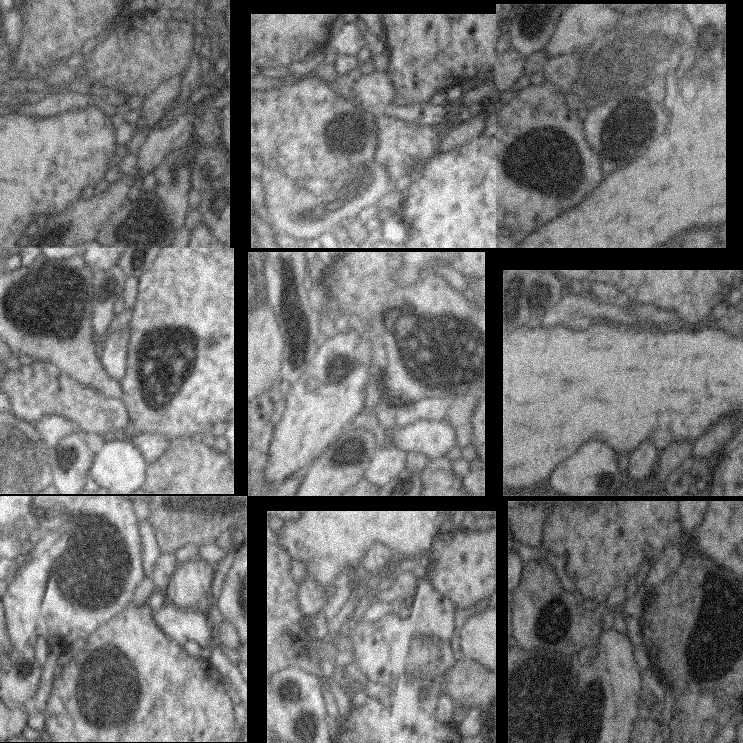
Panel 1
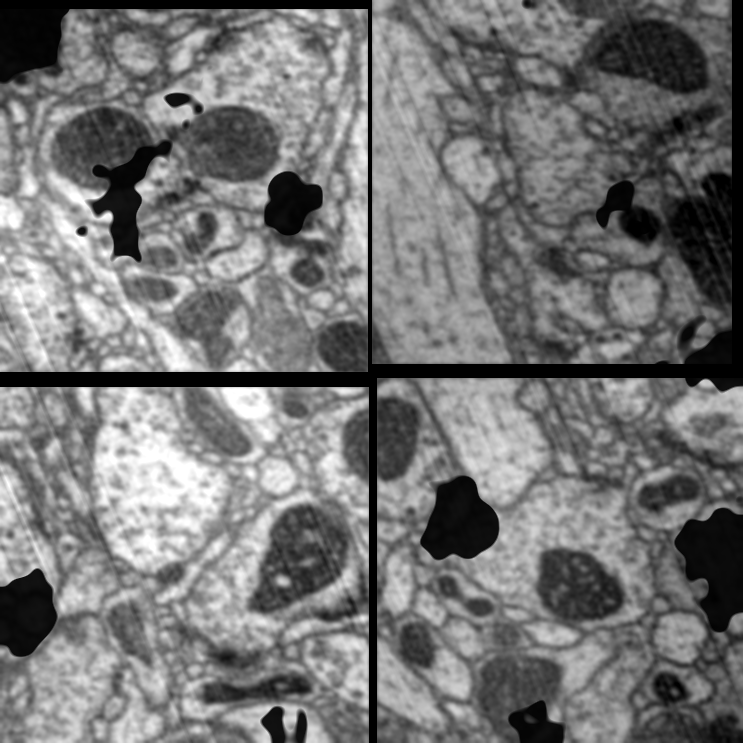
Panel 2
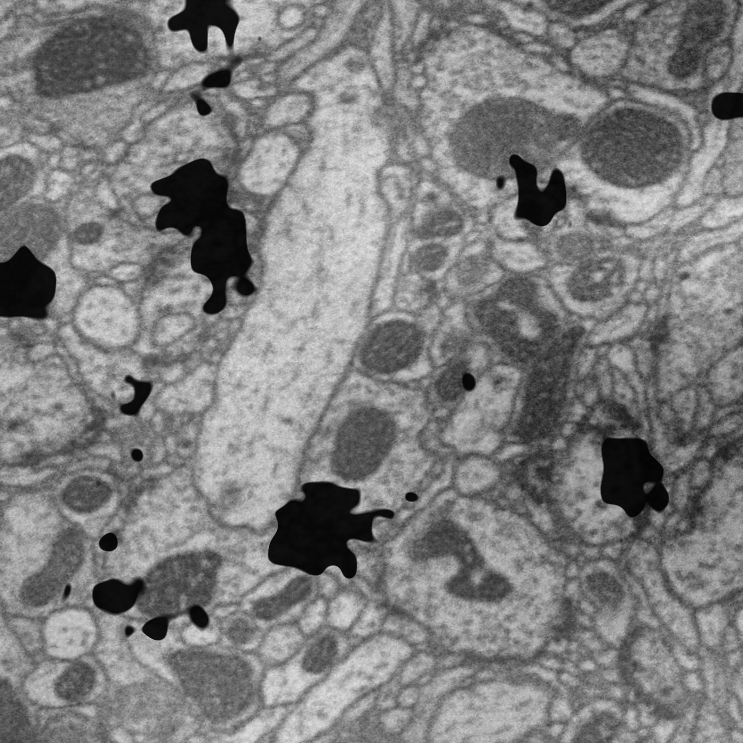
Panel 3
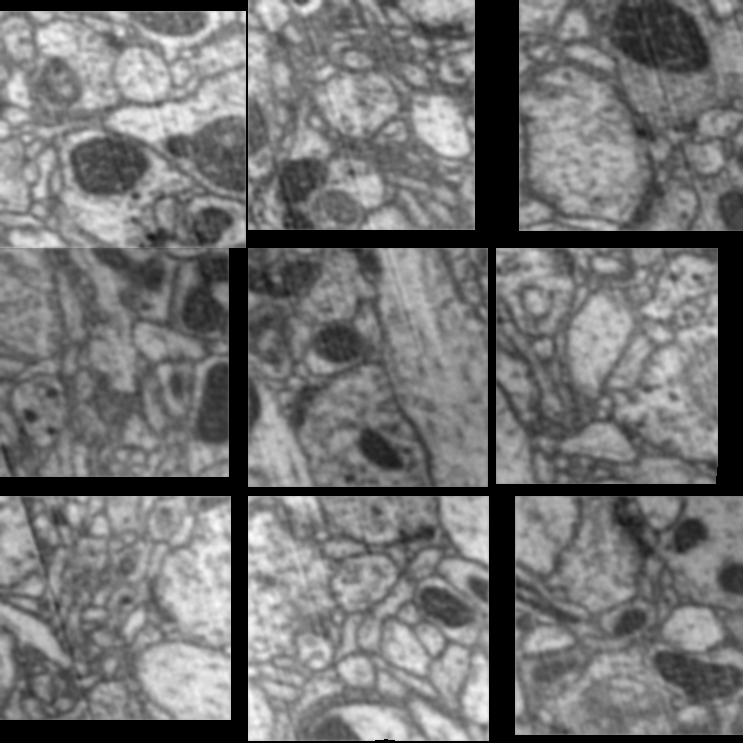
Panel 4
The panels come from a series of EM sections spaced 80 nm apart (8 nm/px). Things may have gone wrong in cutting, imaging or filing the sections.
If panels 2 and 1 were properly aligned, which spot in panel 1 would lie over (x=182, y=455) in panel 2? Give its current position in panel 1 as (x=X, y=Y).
(x=16, y=211)

